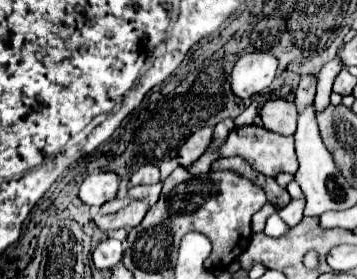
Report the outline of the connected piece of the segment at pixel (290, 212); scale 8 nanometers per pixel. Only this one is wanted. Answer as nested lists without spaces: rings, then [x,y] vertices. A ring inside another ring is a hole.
[[[293,198],[285,208],[279,210],[279,216],[285,220],[287,226],[295,226],[303,218],[303,208],[305,208],[305,198]]]

